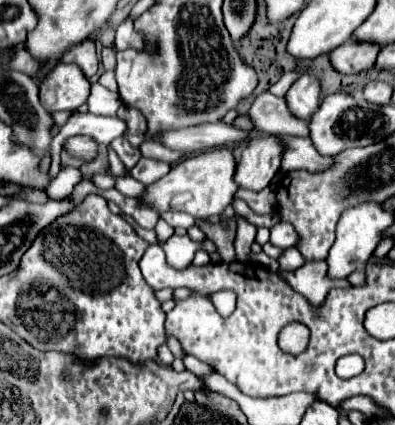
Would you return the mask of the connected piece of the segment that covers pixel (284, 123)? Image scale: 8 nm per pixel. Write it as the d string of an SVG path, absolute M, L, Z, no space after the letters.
M269 92L257 96L245 116L249 116L253 128L263 134L307 136L307 122L289 114L285 98L277 98Z

